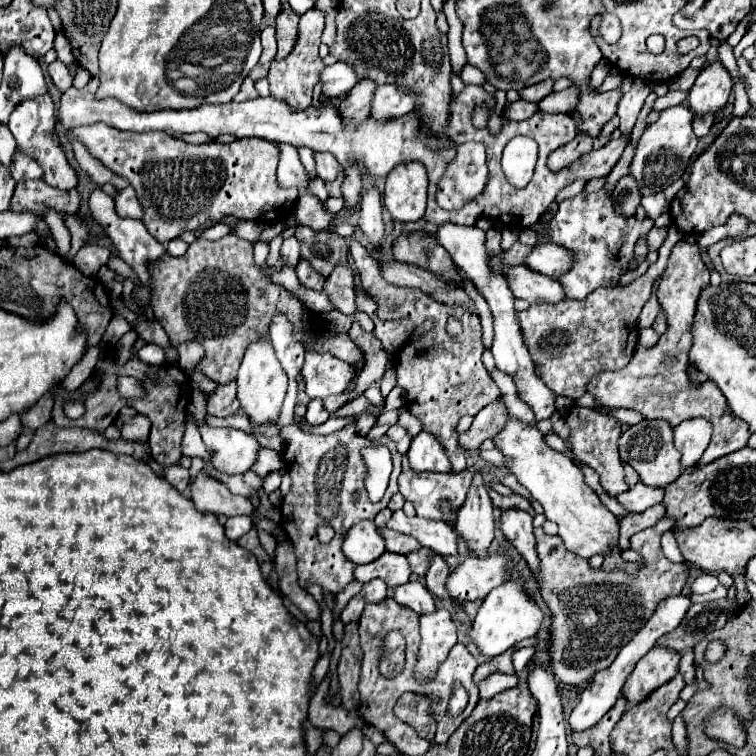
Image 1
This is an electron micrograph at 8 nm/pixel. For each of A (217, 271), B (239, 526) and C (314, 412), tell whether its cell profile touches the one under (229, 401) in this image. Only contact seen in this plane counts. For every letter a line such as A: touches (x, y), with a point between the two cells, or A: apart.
A: touches (226, 383)
B: apart
C: apart

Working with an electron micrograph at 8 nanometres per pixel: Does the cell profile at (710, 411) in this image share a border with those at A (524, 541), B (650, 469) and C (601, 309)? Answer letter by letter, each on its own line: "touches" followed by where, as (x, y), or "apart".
A: apart
B: touches (660, 419)
C: touches (612, 370)

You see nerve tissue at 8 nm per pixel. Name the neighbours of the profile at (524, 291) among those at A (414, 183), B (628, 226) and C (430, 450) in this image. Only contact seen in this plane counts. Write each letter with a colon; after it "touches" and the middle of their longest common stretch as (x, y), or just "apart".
A: apart
B: touches (562, 287)
C: apart

